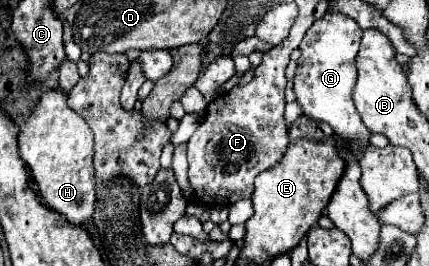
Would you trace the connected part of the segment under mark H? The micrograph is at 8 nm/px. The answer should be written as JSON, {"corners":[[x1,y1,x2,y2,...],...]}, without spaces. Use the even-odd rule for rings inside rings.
{"corners":[[48,91,42,95,32,117,20,131,20,157,28,165,42,201,60,213,70,225,84,225,96,207,96,183,92,169,92,131,84,119,66,105,66,93]]}

